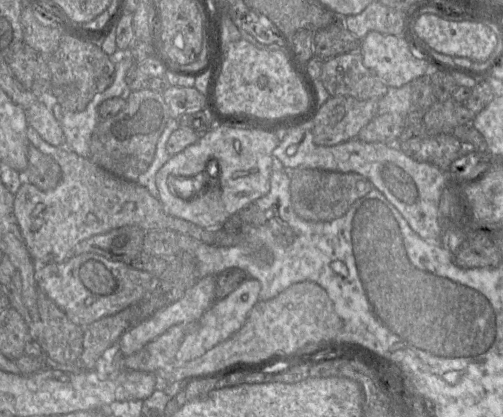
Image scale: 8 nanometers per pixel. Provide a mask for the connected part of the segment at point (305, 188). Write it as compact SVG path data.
M319 169L286 170L290 177L291 203L295 213L311 222L327 222L343 216L353 203L367 195L374 185L356 173L338 173Z

